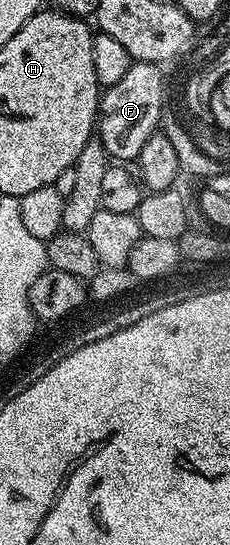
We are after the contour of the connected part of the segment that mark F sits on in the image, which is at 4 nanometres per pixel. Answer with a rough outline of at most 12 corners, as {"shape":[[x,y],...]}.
{"shape":[[133,62],[100,96],[98,138],[136,160],[166,106],[159,66]]}

